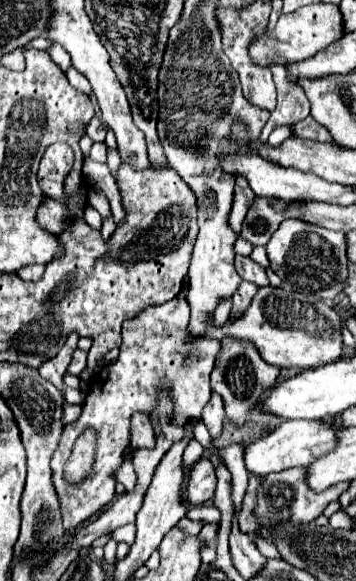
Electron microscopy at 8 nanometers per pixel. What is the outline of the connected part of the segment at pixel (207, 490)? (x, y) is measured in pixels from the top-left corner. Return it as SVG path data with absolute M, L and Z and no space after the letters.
M208 456L200 458L188 472L186 480L186 502L190 504L204 504L214 496L217 477L214 464Z

